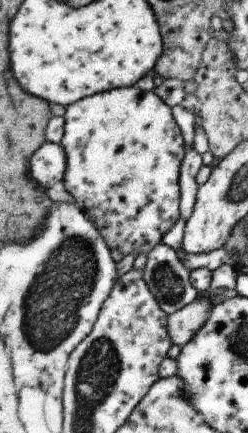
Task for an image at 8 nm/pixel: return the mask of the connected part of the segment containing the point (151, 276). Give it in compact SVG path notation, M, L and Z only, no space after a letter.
M158 245L148 255L145 279L169 315L196 302L200 291L192 280L192 270L181 261L175 248Z

